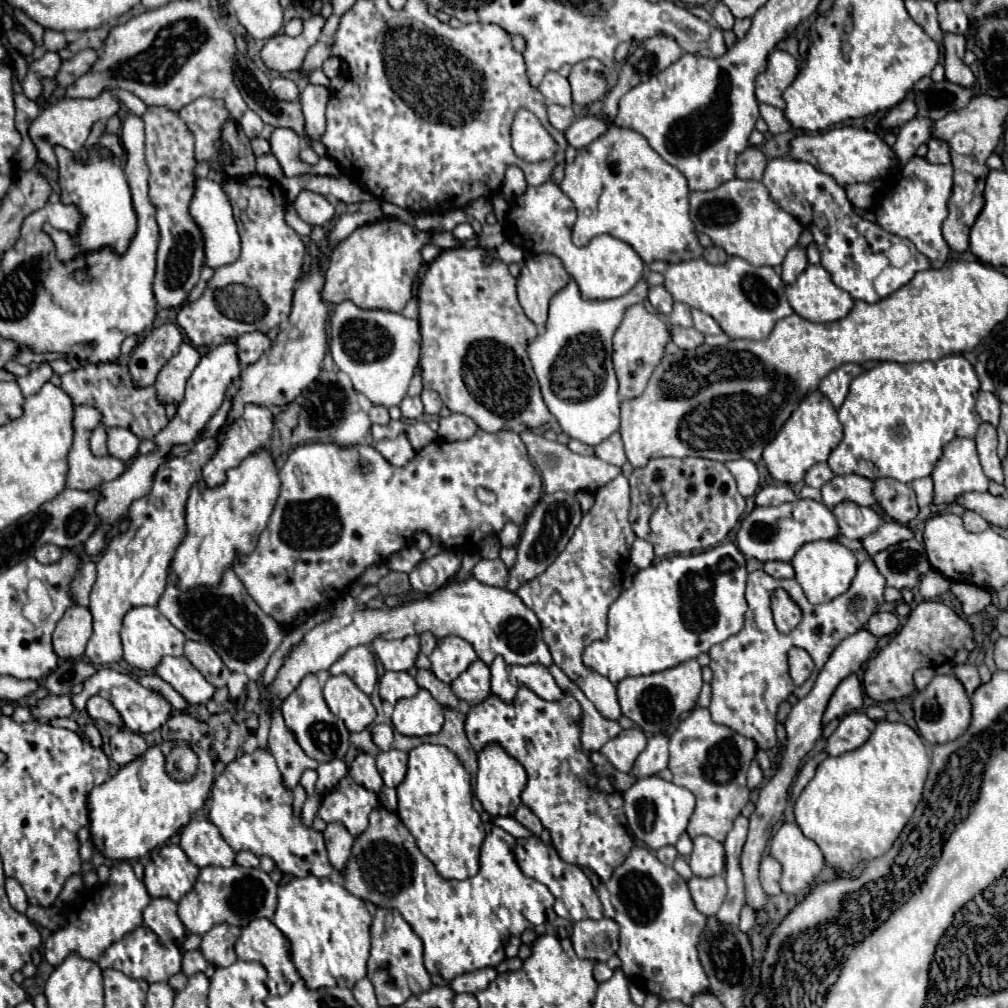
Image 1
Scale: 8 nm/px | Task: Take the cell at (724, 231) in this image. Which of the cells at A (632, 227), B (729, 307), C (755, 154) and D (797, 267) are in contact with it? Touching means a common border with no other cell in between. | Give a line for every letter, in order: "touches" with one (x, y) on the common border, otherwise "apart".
A: touches (689, 212)
B: touches (753, 264)
C: touches (748, 179)
D: touches (786, 255)

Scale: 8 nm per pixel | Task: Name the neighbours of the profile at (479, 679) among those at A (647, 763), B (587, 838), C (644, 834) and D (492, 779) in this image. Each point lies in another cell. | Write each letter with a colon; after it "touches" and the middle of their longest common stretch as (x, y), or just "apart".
A: apart
B: touches (480, 703)
C: apart
D: apart

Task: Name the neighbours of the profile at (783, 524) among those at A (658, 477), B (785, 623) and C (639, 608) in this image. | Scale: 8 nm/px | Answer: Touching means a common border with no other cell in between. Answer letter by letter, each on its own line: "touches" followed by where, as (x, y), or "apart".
A: touches (737, 525)
B: apart
C: touches (738, 548)

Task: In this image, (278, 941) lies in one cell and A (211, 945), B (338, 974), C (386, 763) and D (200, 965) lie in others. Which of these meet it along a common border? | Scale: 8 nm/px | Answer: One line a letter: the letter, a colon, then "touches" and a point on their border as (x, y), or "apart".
A: touches (234, 945)
B: touches (288, 947)
C: apart
D: apart

